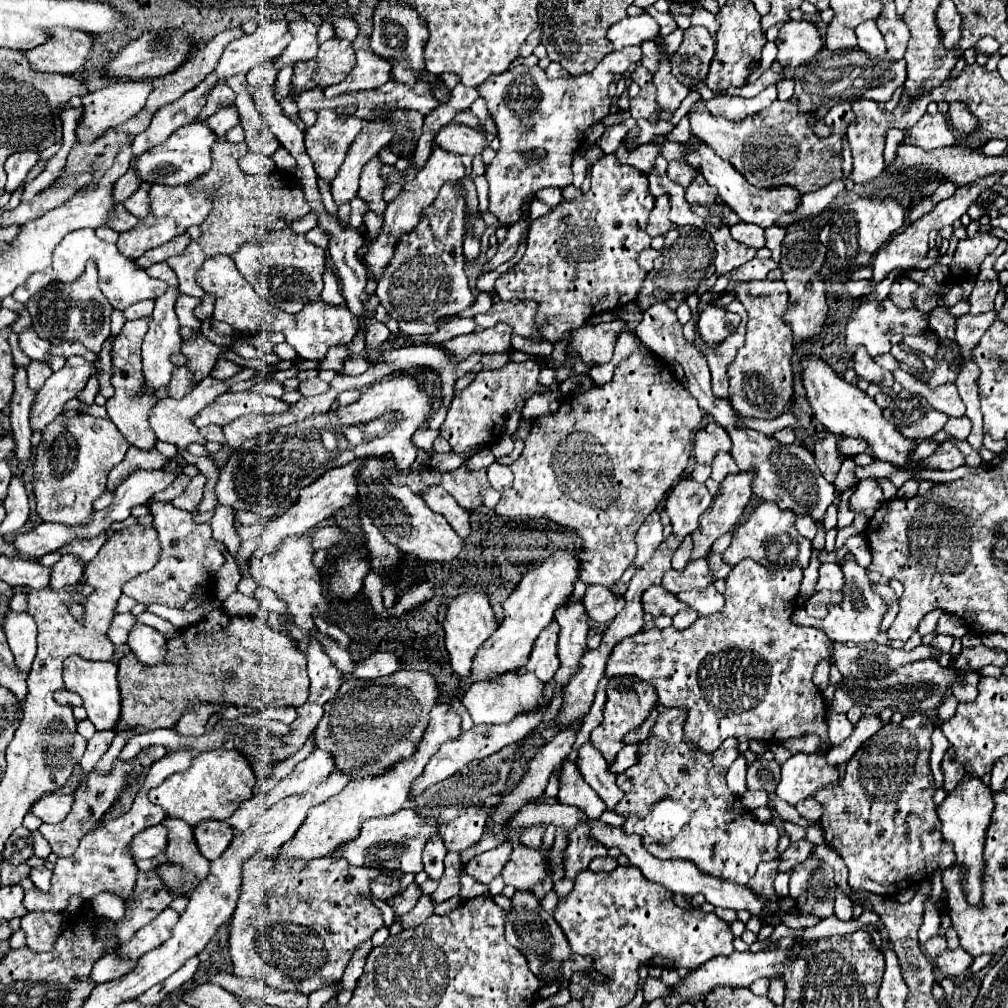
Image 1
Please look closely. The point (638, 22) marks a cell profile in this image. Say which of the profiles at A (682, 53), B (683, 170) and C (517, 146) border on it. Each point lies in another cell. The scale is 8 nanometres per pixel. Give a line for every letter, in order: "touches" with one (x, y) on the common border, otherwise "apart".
A: apart
B: apart
C: touches (626, 47)

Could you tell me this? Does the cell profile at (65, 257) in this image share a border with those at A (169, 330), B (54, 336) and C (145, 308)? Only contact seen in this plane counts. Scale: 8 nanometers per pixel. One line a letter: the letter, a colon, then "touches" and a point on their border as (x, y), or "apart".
A: touches (162, 293)
B: touches (75, 280)
C: touches (137, 302)

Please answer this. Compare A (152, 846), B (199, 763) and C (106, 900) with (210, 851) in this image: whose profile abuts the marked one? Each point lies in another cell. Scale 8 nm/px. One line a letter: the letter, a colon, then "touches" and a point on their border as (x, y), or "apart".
A: apart
B: touches (209, 819)
C: apart

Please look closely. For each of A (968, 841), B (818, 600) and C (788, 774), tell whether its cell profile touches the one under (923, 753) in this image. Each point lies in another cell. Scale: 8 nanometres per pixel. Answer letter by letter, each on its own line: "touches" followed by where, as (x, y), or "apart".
A: touches (943, 836)
B: apart
C: touches (827, 786)

